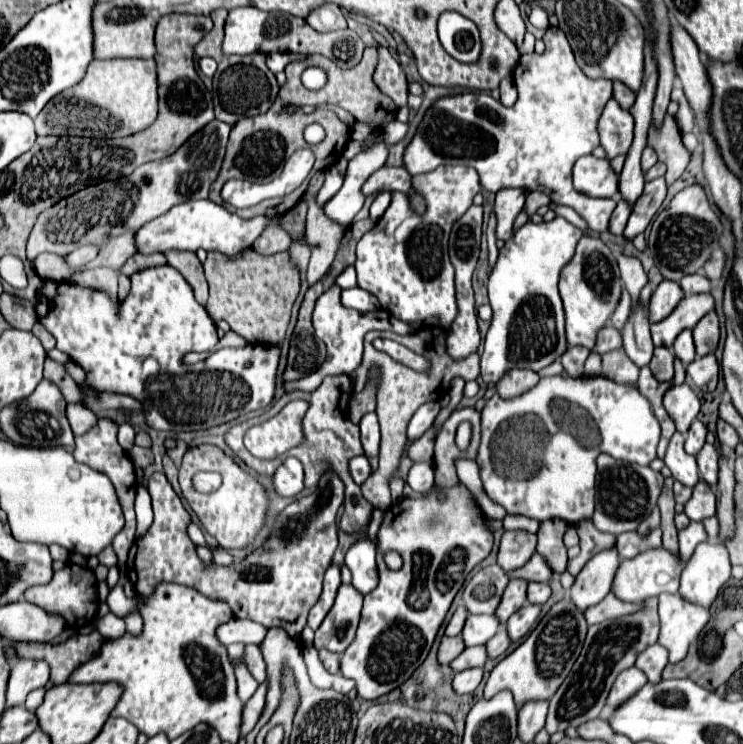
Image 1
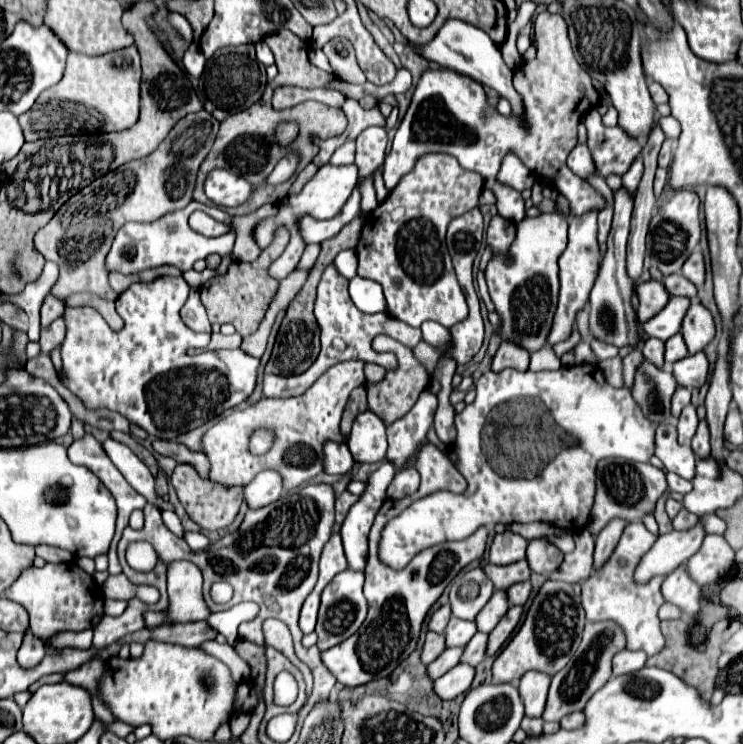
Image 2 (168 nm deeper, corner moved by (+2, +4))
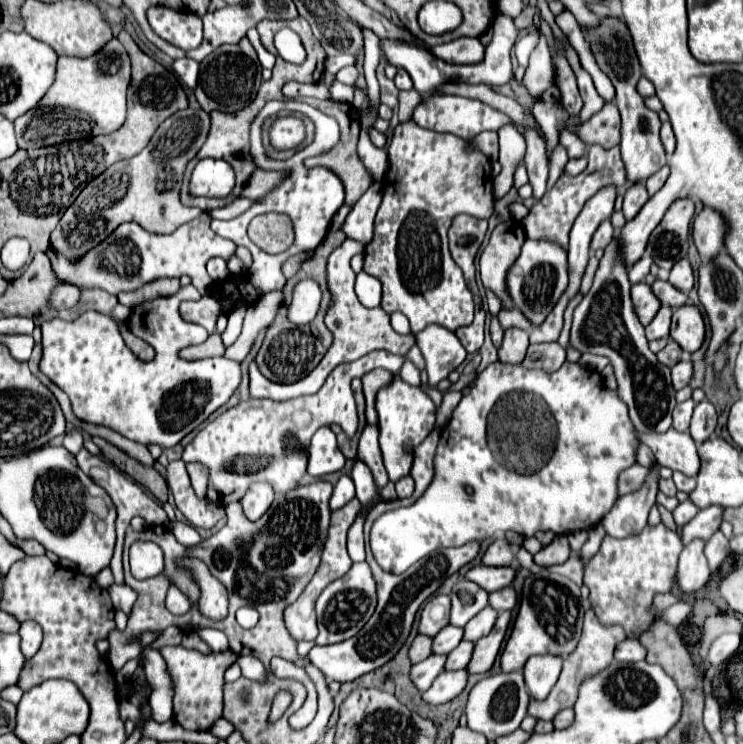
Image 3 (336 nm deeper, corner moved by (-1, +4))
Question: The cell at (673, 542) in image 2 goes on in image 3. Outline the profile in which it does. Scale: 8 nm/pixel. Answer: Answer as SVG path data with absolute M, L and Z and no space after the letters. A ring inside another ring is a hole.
M713 505L713 507L707 507L707 509L701 509L693 521L689 521L685 527L683 527L683 543L687 545L691 539L695 537L701 537L701 539L709 539L721 525L723 521L723 507L719 505Z

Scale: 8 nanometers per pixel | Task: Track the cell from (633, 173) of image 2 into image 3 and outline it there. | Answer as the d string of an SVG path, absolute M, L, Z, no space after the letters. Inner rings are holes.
M643 183L631 185L627 189L627 193L625 193L625 199L623 199L623 215L625 215L625 219L627 221L633 219L641 211L641 207L647 203L647 199L649 199L649 195L647 195L647 189L645 189Z

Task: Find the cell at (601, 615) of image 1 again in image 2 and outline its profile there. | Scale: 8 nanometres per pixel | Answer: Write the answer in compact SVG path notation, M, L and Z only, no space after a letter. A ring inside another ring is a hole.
M642 521L628 523L614 555L600 571L596 571L592 577L588 577L588 581L582 583L582 595L580 595L588 621L604 621L604 619L616 621L626 633L628 639L626 647L630 651L644 651L650 657L658 655L666 645L664 635L660 633L660 619L656 615L658 607L664 603L660 595L660 583L664 581L664 577L654 577L646 585L636 585L632 581L632 573L640 557L654 545L654 541L656 535L652 535L646 529L646 525L642 525Z

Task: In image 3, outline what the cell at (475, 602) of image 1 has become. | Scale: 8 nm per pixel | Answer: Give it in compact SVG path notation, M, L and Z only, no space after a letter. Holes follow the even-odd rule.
M461 579L455 583L451 591L451 619L449 623L455 627L465 627L483 607L487 607L489 593L479 585Z

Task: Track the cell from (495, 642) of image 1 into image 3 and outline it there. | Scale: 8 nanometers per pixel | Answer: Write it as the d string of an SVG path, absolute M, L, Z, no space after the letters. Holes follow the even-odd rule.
M461 641L461 645L457 645L457 649L453 649L453 653L447 655L447 663L445 663L445 671L455 671L455 669L463 669L473 653L473 643L469 641Z

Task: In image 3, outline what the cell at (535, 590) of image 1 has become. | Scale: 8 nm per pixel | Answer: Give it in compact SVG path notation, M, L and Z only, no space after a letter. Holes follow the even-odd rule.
M505 587L495 593L489 593L489 605L495 611L511 611L515 607L515 603L517 603L517 595L515 595L513 587Z

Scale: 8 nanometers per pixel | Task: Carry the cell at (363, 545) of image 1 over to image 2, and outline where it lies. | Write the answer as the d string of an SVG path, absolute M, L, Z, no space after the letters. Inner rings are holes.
M384 461L378 471L368 479L368 489L362 493L360 501L352 505L342 525L342 543L348 559L348 567L354 571L364 571L366 567L366 549L370 525L386 499L386 487L390 485L396 469L392 461Z

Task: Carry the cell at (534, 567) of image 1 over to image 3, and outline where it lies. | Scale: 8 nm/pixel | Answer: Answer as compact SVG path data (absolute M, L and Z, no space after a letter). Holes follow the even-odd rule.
M477 565L465 573L465 579L477 583L481 589L493 593L497 589L509 587L513 583L515 569L513 567L487 567L487 565Z

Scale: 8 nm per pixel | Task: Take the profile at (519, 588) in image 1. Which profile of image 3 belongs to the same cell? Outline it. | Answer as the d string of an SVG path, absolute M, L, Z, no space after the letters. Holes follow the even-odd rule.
M485 607L481 613L477 613L477 617L473 617L473 621L469 621L469 625L465 625L463 639L475 643L477 639L485 637L493 629L495 619L497 619L497 611L493 611L491 607Z

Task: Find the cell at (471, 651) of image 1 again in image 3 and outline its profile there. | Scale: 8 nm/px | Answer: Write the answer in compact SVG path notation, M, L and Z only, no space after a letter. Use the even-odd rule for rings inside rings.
M429 655L425 661L411 667L411 681L419 691L427 691L435 677L443 671L445 655Z

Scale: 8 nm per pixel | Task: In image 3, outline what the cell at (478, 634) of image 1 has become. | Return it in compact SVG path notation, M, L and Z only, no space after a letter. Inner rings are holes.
M447 625L433 637L433 655L447 655L451 653L459 641L463 639L463 629L457 629L453 625Z

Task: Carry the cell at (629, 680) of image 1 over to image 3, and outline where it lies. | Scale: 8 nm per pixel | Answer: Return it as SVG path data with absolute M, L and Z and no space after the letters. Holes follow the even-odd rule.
M625 639L617 645L615 649L615 659L617 661L627 661L627 663L635 663L635 661L643 661L645 659L645 647L639 643L639 639Z

